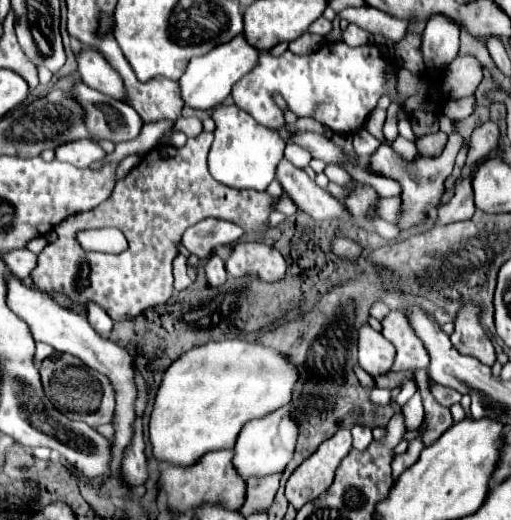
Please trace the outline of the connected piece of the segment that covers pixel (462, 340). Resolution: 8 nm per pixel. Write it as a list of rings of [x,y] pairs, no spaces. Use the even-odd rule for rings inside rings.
[[[473,301],[463,303],[455,319],[455,331],[451,335],[451,343],[459,353],[477,357],[481,363],[493,363],[495,349],[479,323],[479,311],[481,311],[479,305],[475,305]]]

